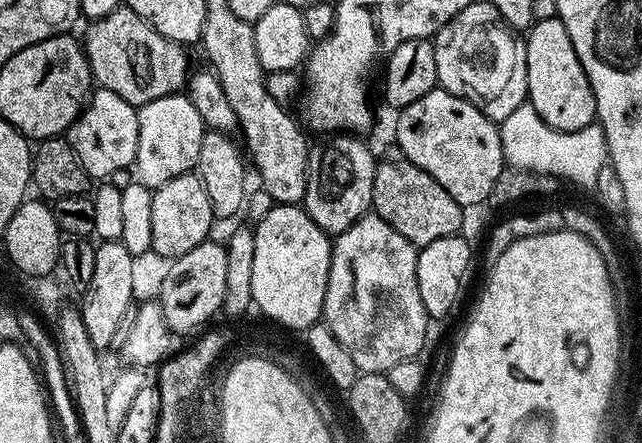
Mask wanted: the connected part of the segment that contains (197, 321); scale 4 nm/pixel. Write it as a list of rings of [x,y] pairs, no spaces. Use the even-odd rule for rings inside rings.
[[[215,239],[204,240],[190,254],[182,254],[182,258],[171,261],[167,265],[168,273],[160,284],[158,302],[162,306],[162,314],[173,332],[199,333],[204,323],[215,312],[219,313],[226,298],[226,247],[223,243],[215,244]],[[201,327],[201,328],[200,328]],[[200,328],[200,329],[199,329]]]

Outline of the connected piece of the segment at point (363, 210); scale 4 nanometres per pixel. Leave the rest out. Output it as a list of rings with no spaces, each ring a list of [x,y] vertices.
[[[332,134],[321,140],[324,141],[308,153],[308,181],[302,207],[323,232],[339,234],[369,215],[377,157],[360,141],[363,139],[348,134]]]

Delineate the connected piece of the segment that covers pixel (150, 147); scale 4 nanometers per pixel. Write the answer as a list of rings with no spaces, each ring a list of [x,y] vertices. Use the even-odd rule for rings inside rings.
[[[187,94],[154,98],[154,102],[139,105],[135,179],[155,190],[166,186],[170,178],[178,178],[178,174],[193,171],[205,131],[204,120],[199,116],[198,110],[194,110],[194,102],[190,102]]]

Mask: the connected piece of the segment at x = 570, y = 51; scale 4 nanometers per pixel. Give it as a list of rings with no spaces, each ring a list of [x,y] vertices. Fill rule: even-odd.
[[[560,19],[538,20],[527,29],[526,66],[528,67],[527,103],[538,110],[542,122],[559,132],[573,132],[590,126],[596,120],[596,99],[594,90],[574,54],[574,42],[566,34],[566,26]]]

